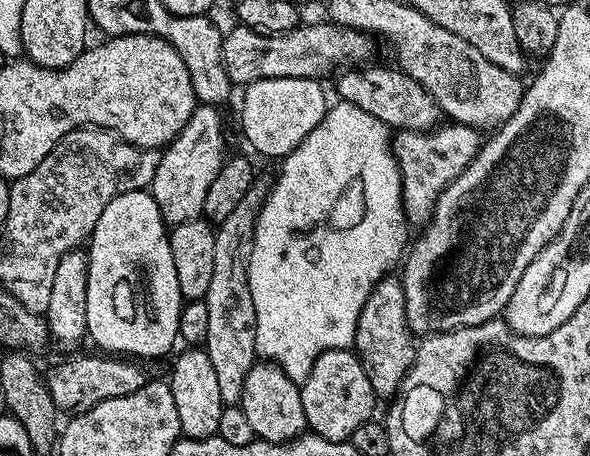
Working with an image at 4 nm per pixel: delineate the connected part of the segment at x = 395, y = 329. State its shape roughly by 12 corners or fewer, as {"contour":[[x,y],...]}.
{"contour":[[402,282],[368,294],[352,345],[375,397],[414,365]]}

